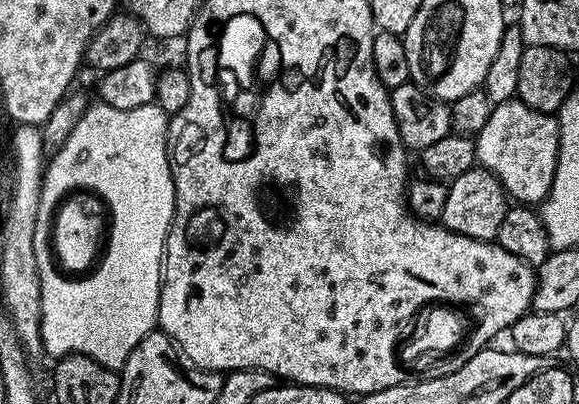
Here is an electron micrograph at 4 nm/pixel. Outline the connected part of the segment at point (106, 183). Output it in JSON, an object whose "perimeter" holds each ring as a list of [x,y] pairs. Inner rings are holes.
{"perimeter":[[[93,103],[75,123],[66,141],[48,158],[41,183],[39,223],[35,223],[35,259],[39,263],[39,275],[42,279],[49,277],[51,253],[47,248],[47,234],[51,229],[51,214],[66,194],[70,191],[92,191],[101,198],[111,214],[105,258],[103,253],[100,258],[101,266],[99,261],[96,268],[85,275],[90,277],[85,277],[82,281],[42,280],[41,344],[44,352],[49,352],[53,359],[65,357],[68,353],[82,353],[103,363],[108,369],[119,371],[125,366],[127,355],[131,355],[134,347],[147,334],[154,332],[159,311],[165,240],[169,227],[173,224],[175,203],[173,176],[167,155],[169,119],[170,114],[165,113],[156,103],[135,107],[135,111],[119,111],[119,107]]]}

